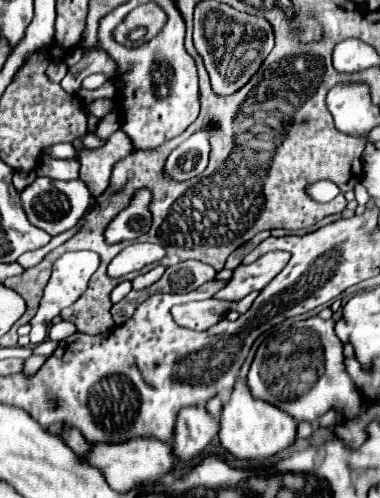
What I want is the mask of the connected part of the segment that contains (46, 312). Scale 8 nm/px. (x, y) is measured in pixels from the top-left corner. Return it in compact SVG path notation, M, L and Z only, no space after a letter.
M79 251L79 253L65 253L63 257L59 257L53 265L53 275L47 283L43 291L43 299L41 299L41 305L39 305L39 311L37 315L31 319L31 343L33 345L39 345L47 339L47 333L49 333L49 327L51 327L51 321L61 313L63 307L71 305L77 297L83 295L83 291L87 289L89 283L89 277L95 273L97 269L97 263L99 263L99 255L97 253L91 253L91 251Z

